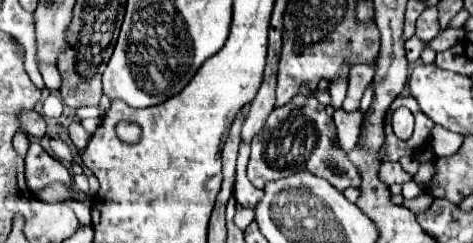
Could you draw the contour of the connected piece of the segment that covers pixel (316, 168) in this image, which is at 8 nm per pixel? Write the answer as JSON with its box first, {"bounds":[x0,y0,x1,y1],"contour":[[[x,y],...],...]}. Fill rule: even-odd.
{"bounds":[247,90,361,192],"contour":[[[301,90],[299,94],[307,96],[305,104],[297,106],[295,102],[287,102],[285,106],[275,108],[269,114],[269,120],[265,122],[263,130],[253,138],[251,156],[247,164],[247,178],[255,188],[263,188],[265,182],[269,180],[287,178],[291,174],[307,170],[319,178],[325,178],[341,192],[349,186],[359,186],[361,178],[357,166],[347,158],[347,154],[341,148],[331,146],[331,138],[337,138],[333,118],[327,116],[325,106],[311,96],[311,90]],[[325,160],[335,160],[335,164],[343,170],[343,174],[335,174],[333,170],[329,170]]]}

